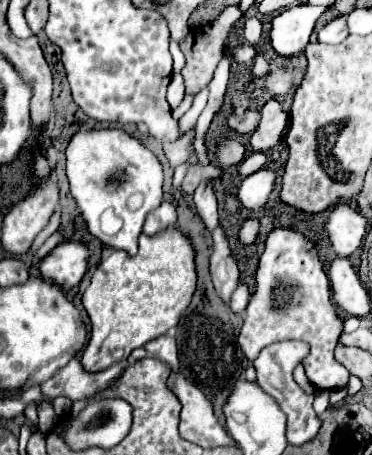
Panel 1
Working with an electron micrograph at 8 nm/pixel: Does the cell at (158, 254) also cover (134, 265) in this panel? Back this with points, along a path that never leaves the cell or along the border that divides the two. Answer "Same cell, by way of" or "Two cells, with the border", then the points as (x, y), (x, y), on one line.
Same cell, by way of (148, 262)

